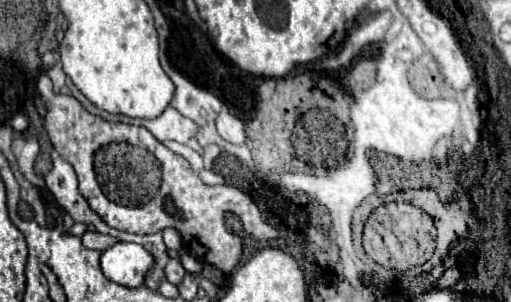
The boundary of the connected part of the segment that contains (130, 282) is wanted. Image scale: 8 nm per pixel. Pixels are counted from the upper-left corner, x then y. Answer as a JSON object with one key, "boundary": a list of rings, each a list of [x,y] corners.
{"boundary":[[[116,242],[100,256],[104,276],[122,286],[142,286],[152,264],[154,258],[140,244],[130,242]]]}

